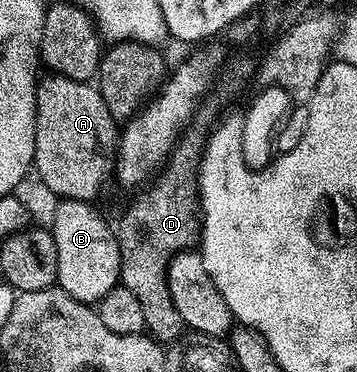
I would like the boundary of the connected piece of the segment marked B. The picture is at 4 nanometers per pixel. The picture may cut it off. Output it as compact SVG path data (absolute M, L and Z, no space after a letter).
M61 199L52 216L50 231L58 246L56 284L78 302L95 305L120 284L120 247L113 225L108 225L87 200Z

